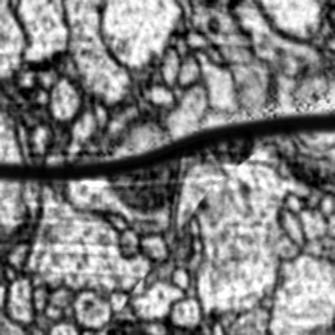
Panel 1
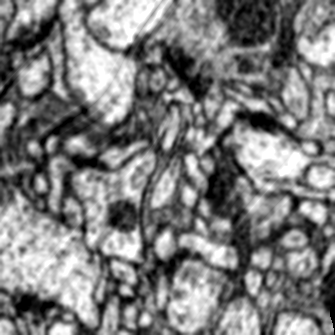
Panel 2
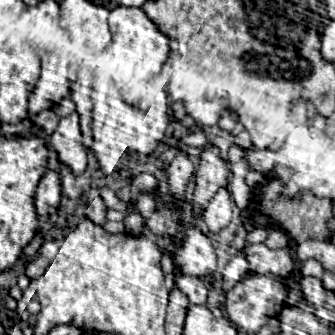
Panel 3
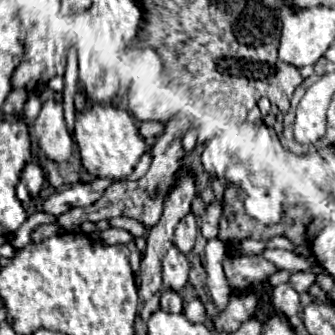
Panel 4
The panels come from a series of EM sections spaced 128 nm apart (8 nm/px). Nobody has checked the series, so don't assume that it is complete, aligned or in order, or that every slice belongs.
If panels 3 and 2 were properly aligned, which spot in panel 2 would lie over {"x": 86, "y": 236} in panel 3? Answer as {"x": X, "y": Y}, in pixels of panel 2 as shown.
{"x": 24, "y": 219}

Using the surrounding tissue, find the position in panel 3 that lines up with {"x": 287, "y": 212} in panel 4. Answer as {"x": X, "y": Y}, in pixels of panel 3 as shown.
{"x": 304, "y": 209}

